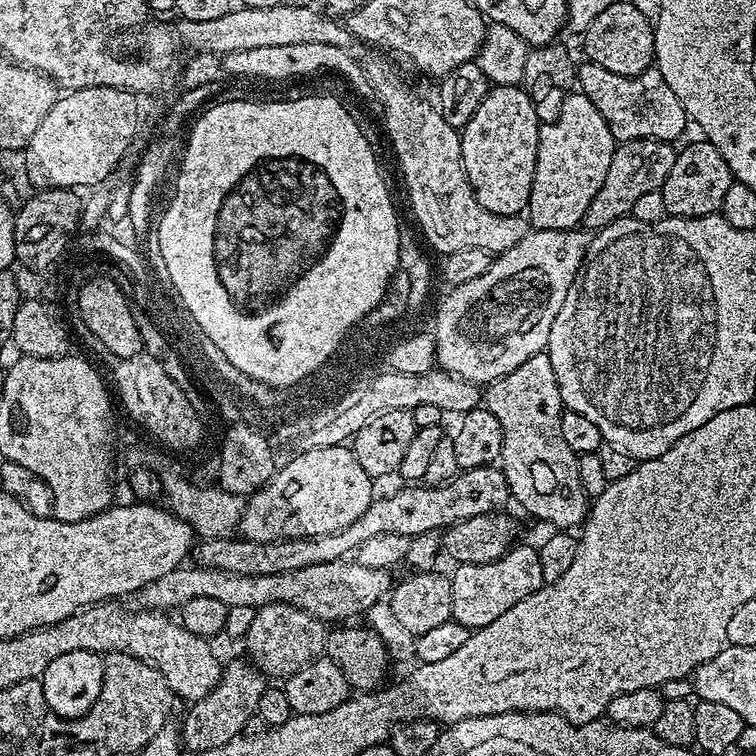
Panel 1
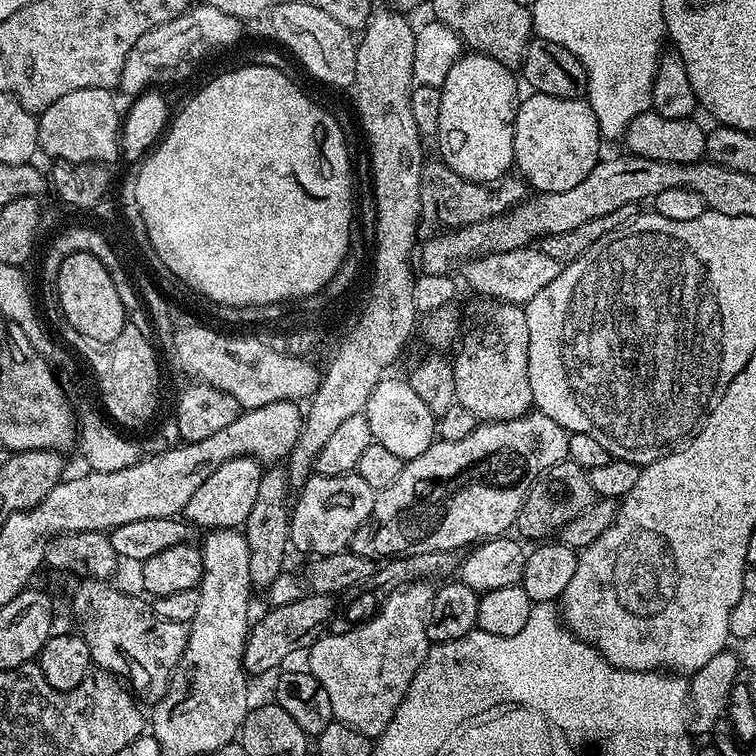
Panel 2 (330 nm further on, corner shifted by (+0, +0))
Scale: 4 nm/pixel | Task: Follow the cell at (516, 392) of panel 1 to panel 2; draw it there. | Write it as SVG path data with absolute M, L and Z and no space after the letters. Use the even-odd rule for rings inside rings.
M503 302L489 305L484 317L463 333L460 353L451 361L456 403L466 406L480 422L513 420L534 408L528 377L530 330L521 305Z

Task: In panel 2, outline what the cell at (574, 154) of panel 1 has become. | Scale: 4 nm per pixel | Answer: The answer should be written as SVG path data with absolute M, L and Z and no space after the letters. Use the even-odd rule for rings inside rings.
M537 92L519 101L514 122L514 164L517 169L520 167L519 175L531 187L533 184L536 192L574 190L574 186L578 186L578 182L582 182L582 178L586 178L586 174L590 174L590 170L600 163L600 144L602 137L598 130L598 118L594 118L594 110L588 105L587 99L567 100Z

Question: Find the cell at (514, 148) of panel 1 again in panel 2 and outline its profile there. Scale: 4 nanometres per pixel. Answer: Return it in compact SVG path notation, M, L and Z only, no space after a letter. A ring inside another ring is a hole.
M472 50L450 66L450 74L446 74L446 82L439 88L442 107L438 117L438 156L447 168L464 180L492 184L507 177L508 167L513 167L518 95L516 80L512 76L515 76L513 69Z

